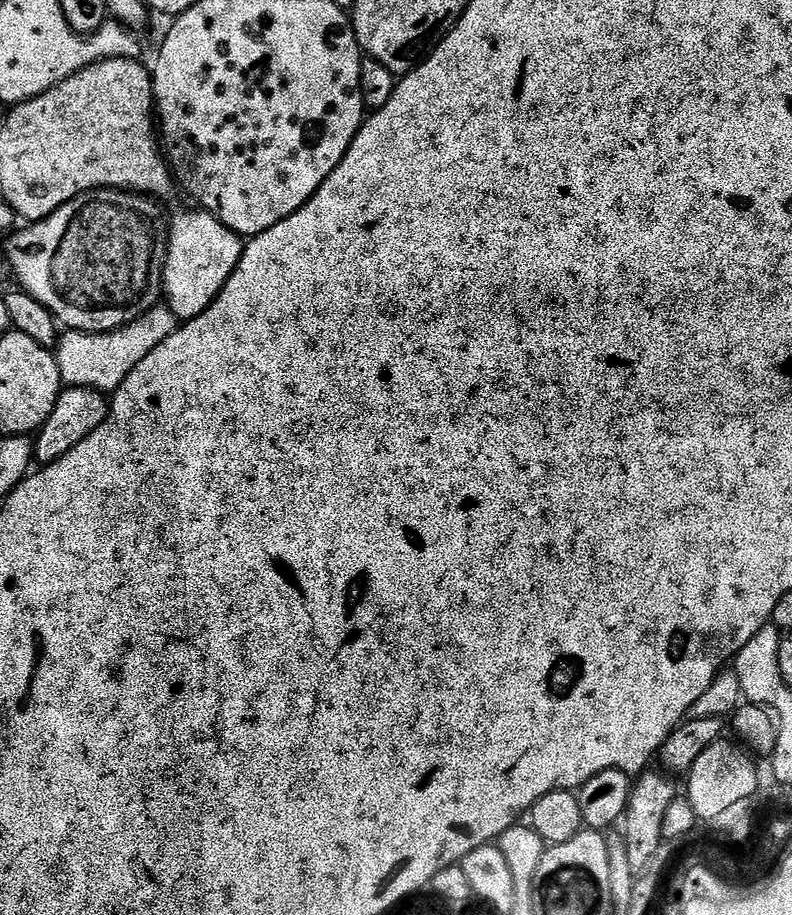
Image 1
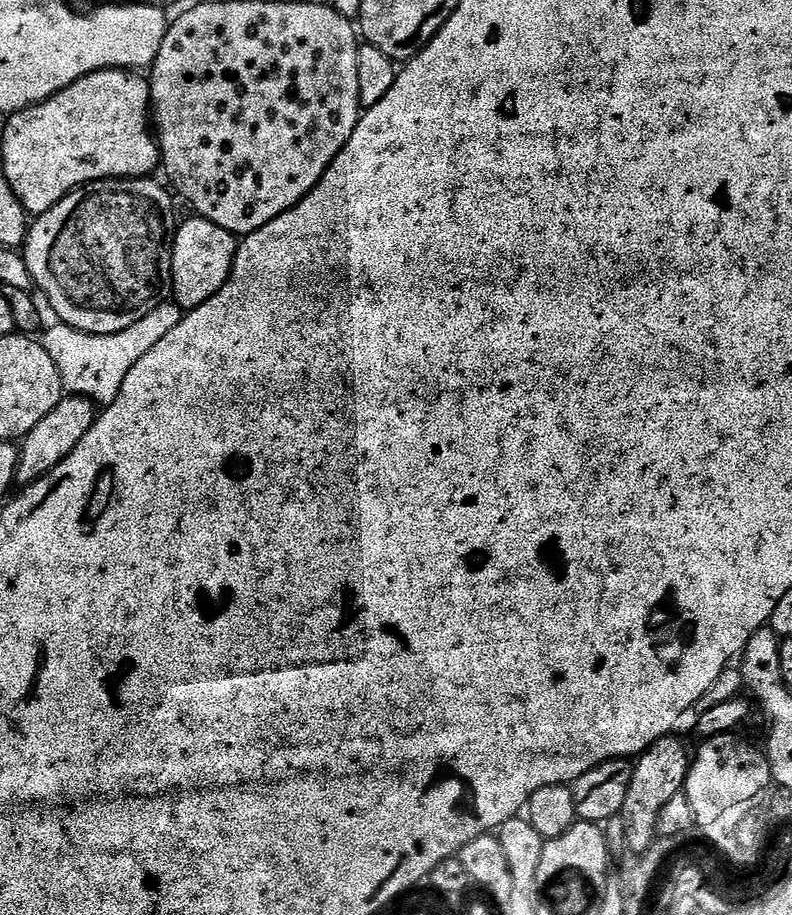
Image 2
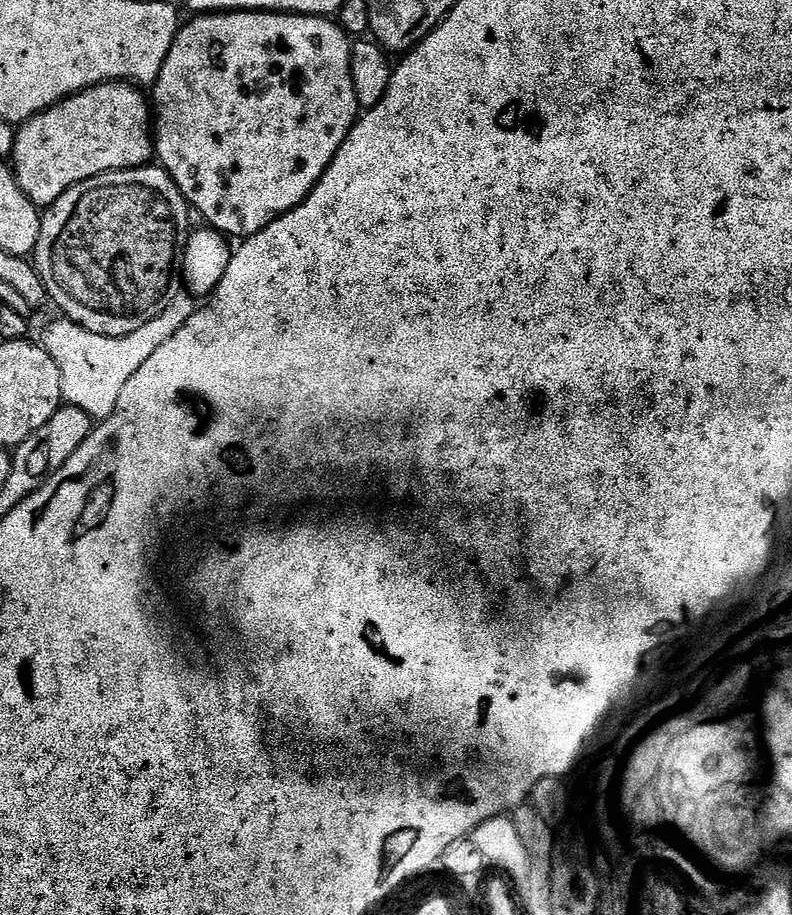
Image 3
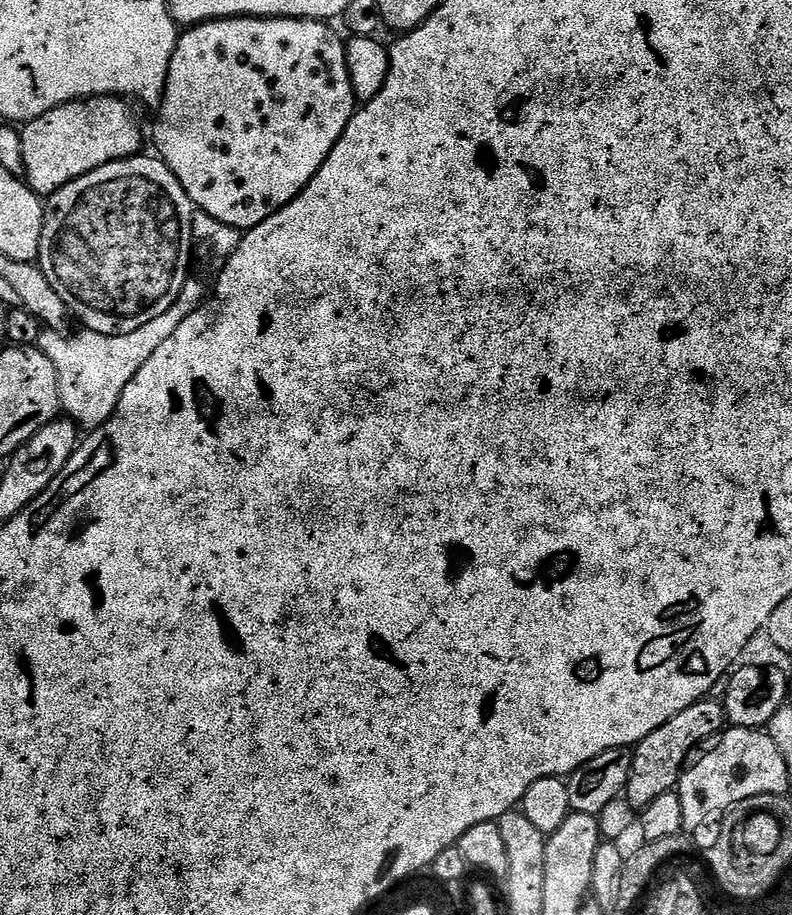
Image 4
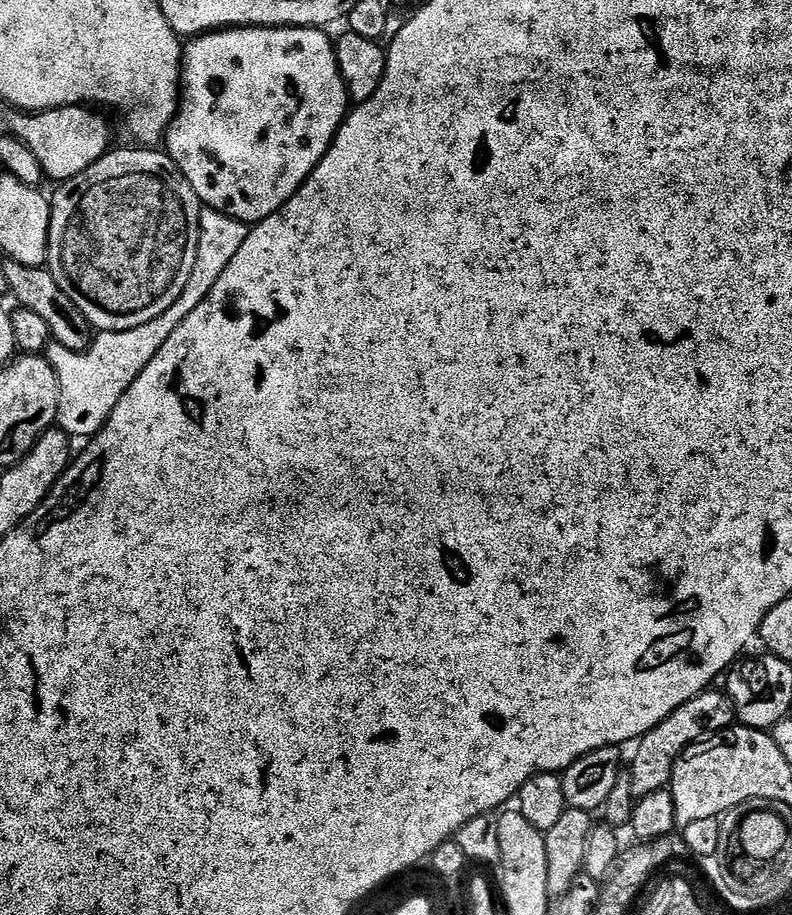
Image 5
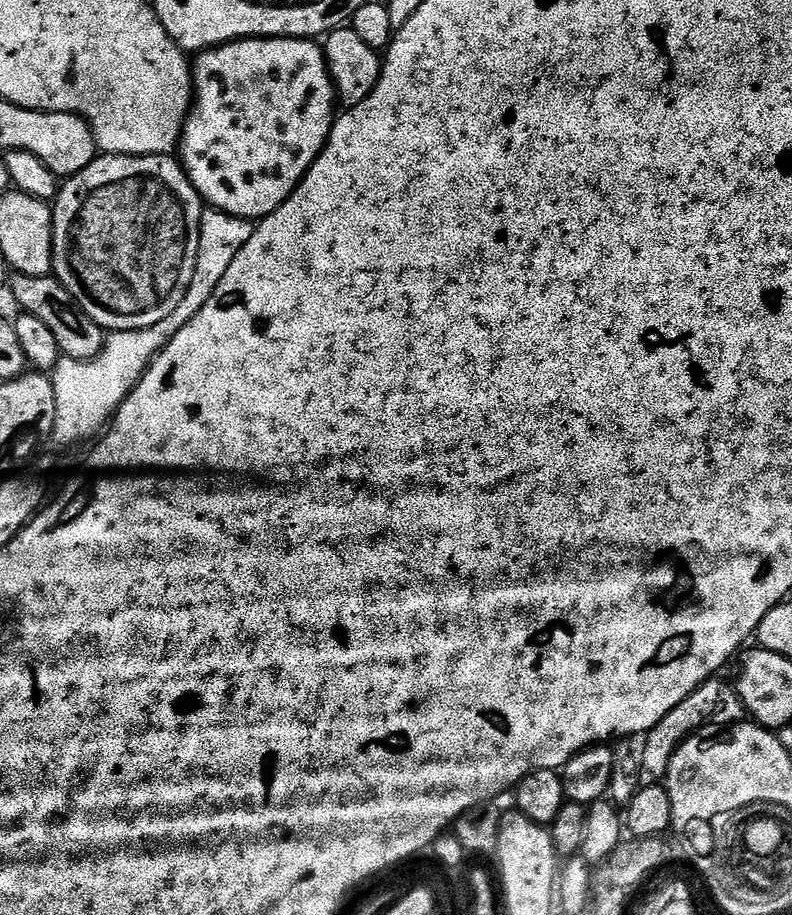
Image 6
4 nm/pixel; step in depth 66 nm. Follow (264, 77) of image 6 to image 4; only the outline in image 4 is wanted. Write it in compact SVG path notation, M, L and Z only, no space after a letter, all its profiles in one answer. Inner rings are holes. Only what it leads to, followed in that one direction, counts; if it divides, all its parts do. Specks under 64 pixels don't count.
M237 16L226 20L206 20L203 24L191 25L177 35L174 54L170 58L164 97L158 105L160 117L156 120L156 129L153 130L152 136L156 139L155 151L159 159L164 161L174 178L178 178L182 190L186 190L186 194L199 211L210 214L210 218L218 218L218 222L226 226L247 230L266 222L266 218L285 208L311 182L314 174L318 174L322 162L326 162L330 150L334 150L338 138L342 138L350 118L358 111L358 101L350 86L344 45L345 41L336 37L332 26L322 20Z

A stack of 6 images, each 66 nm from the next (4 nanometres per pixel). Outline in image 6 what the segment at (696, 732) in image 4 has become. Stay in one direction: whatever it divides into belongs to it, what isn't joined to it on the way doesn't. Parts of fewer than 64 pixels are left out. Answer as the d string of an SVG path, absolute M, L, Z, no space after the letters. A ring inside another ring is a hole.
M713 678L700 684L698 690L690 694L690 698L678 702L678 706L674 706L674 710L670 710L670 714L666 714L666 718L662 718L662 722L655 724L643 737L644 769L641 770L640 778L638 778L641 785L663 781L667 777L668 767L672 761L672 755L676 753L676 747L697 730L703 729L700 728L703 724L731 726L745 719L742 698L729 681L727 684L726 681L720 679Z

